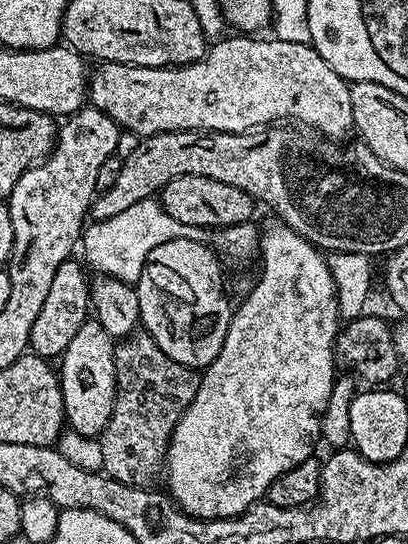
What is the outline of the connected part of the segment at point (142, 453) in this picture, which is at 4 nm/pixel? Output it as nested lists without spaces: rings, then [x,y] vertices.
[[[134,332],[128,338],[120,339],[116,343],[113,359],[117,377],[115,404],[107,428],[99,435],[101,462],[105,465],[103,470],[108,477],[127,486],[149,488],[154,485],[153,481],[157,477],[162,477],[165,455],[169,453],[169,441],[175,432],[175,424],[179,424],[183,412],[187,412],[191,400],[195,400],[195,392],[199,392],[201,374],[194,367],[171,360],[171,356],[164,354],[147,332]]]

